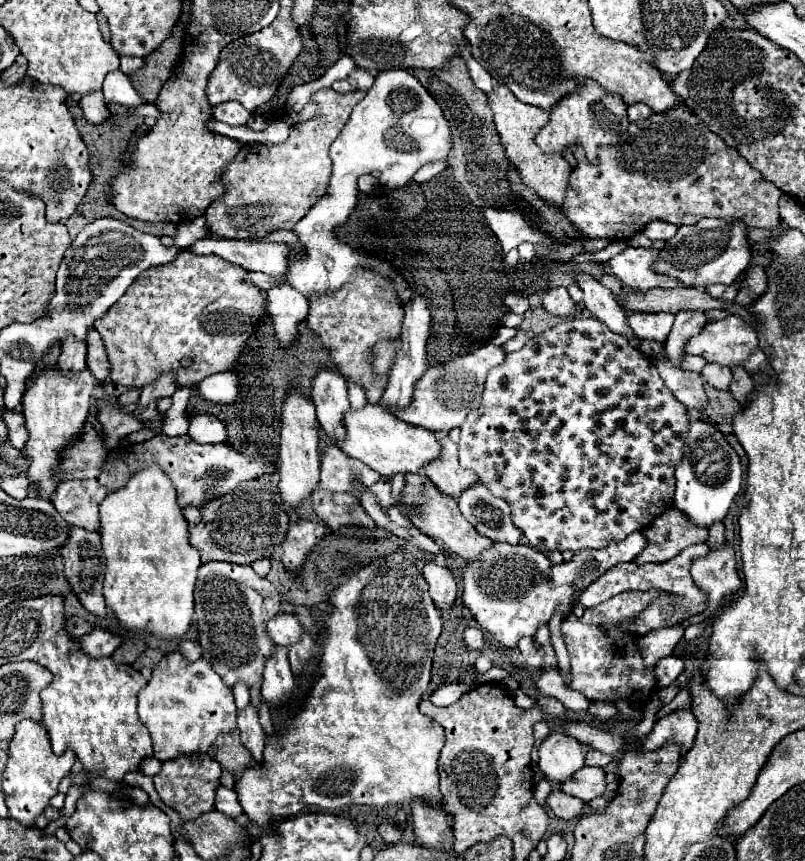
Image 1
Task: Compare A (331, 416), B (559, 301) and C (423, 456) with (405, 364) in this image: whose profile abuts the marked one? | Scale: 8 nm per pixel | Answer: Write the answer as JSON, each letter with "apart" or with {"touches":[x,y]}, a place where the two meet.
{"A":"apart","B":"apart","C":{"touches":[384,408]}}

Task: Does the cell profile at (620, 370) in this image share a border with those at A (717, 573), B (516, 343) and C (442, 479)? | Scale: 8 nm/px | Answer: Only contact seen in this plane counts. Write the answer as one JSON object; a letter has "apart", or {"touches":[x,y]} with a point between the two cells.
{"A":"apart","B":{"touches":[522,347]},"C":{"touches":[462,465]}}

